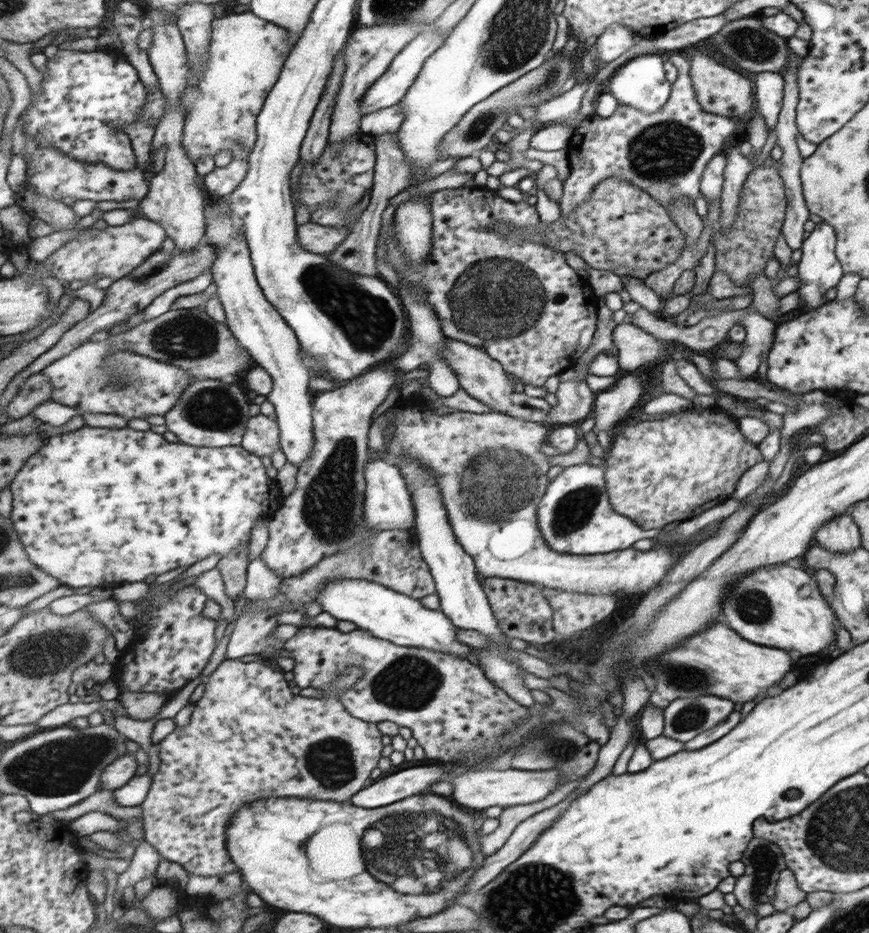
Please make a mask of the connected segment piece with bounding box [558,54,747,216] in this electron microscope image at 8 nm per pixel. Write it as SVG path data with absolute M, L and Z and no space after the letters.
M685 54L669 55L676 68L671 96L667 104L651 114L642 113L627 105L617 105L607 118L590 115L575 128L566 146L569 174L562 182L559 208L561 216L569 216L575 207L585 202L592 188L606 178L616 176L649 193L665 208L676 198L689 197L691 204L700 192L700 178L705 165L721 150L721 144L731 136L737 125L745 128L740 119L729 120L725 115L704 111L697 102L691 81L691 59Z

